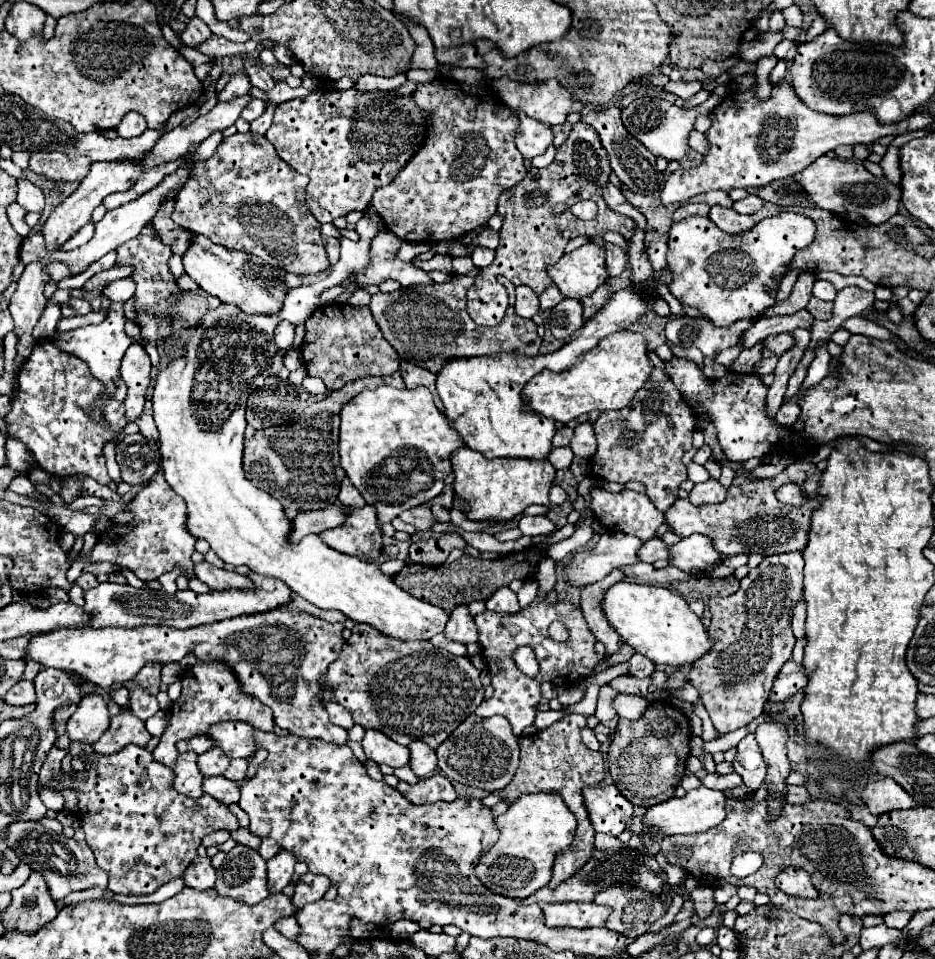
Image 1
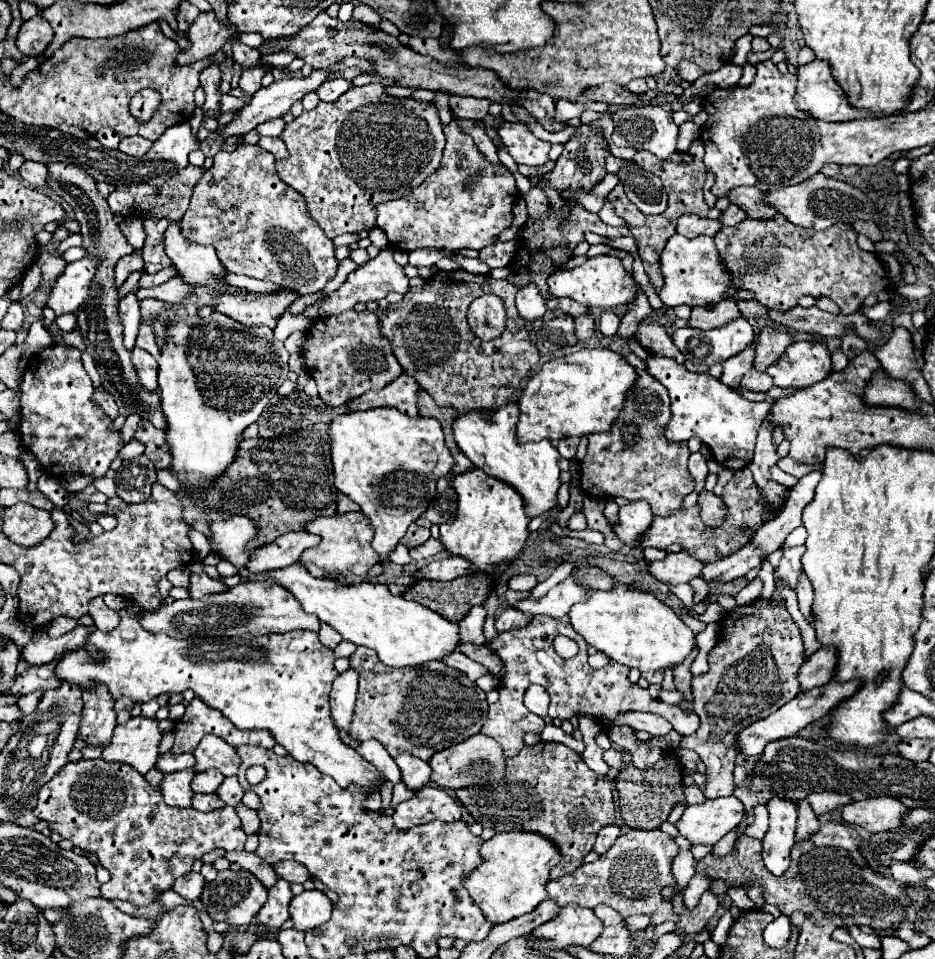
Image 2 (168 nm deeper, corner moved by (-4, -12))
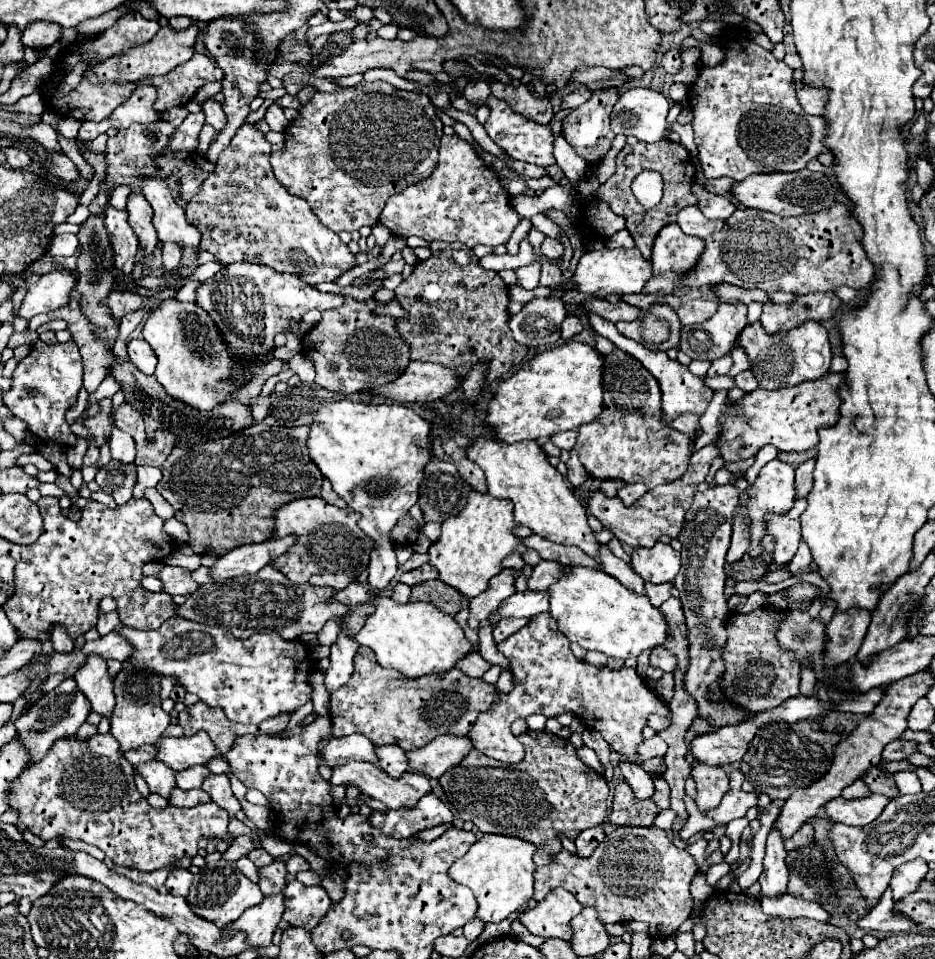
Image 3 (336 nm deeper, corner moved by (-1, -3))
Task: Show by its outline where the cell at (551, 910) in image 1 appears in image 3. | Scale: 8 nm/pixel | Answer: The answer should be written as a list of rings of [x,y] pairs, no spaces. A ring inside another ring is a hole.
[[[556,889],[550,891],[544,901],[538,901],[534,907],[528,907],[518,919],[532,935],[570,941],[572,939],[570,919],[576,917],[580,911],[582,905],[572,893]]]

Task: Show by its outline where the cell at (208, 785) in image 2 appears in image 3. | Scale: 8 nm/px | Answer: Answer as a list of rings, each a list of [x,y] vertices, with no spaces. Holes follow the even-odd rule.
[[[204,765],[184,769],[184,771],[176,773],[176,787],[180,787],[180,789],[198,789],[208,775],[210,775],[210,771]]]

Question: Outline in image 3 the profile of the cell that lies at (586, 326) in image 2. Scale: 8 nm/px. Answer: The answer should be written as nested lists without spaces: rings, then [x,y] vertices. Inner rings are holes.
[[[568,315],[568,317],[564,319],[564,323],[560,325],[560,335],[562,335],[562,339],[572,339],[572,337],[578,335],[582,329],[584,329],[584,327],[582,327],[580,319],[578,319],[576,315]]]

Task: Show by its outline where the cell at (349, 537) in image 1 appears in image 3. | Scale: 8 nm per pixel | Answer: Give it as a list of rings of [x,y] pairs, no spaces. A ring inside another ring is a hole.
[[[308,497],[308,499],[294,499],[292,503],[286,503],[284,507],[276,509],[276,527],[272,533],[272,539],[294,535],[296,543],[280,557],[276,557],[270,565],[276,567],[282,575],[286,575],[292,583],[312,583],[312,585],[330,585],[334,589],[344,589],[350,583],[358,579],[362,571],[366,571],[368,561],[370,561],[370,541],[368,537],[360,531],[358,521],[360,515],[350,511],[350,509],[338,509],[334,505],[328,505],[320,497]]]

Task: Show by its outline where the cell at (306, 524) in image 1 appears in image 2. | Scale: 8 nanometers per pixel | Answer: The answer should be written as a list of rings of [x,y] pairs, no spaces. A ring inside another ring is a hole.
[[[307,530],[299,532],[289,532],[279,536],[277,540],[261,546],[255,556],[247,562],[249,572],[265,572],[265,570],[275,570],[275,568],[285,568],[291,566],[299,560],[299,556],[307,550],[319,544],[319,536],[309,534]]]

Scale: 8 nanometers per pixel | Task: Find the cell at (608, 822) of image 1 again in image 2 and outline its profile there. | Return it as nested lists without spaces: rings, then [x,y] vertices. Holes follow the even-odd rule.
[[[609,824],[607,828],[603,828],[603,830],[597,834],[597,842],[595,842],[593,850],[595,850],[597,854],[605,854],[605,852],[611,848],[611,844],[615,844],[615,840],[619,838],[619,834],[621,834],[621,828],[619,828],[617,824]]]

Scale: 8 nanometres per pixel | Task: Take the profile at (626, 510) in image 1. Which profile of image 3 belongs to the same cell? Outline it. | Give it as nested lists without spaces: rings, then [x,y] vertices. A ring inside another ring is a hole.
[[[634,483],[634,485],[624,485],[622,489],[618,489],[618,497],[624,501],[624,505],[634,505],[648,489],[642,483]]]

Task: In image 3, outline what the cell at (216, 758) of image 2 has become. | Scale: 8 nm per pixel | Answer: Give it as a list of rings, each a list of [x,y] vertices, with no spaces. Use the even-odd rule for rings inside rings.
[[[204,731],[180,739],[160,737],[156,741],[156,747],[158,747],[156,759],[164,761],[174,771],[182,771],[192,765],[206,765],[216,753],[214,743],[208,739]]]

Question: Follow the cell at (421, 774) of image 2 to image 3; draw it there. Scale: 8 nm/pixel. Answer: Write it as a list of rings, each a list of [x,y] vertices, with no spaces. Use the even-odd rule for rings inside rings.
[[[396,745],[376,747],[376,757],[378,757],[378,769],[388,773],[392,779],[398,779],[402,773],[410,769],[404,751]]]

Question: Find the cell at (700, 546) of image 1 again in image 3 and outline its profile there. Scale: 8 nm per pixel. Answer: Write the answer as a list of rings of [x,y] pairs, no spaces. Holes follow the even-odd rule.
[[[658,541],[652,549],[638,547],[632,553],[630,567],[650,583],[668,583],[680,571],[680,553]]]

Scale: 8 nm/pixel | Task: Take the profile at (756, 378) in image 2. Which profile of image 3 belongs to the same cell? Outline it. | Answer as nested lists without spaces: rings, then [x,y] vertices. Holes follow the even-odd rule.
[[[742,371],[742,373],[738,373],[738,375],[734,377],[734,383],[736,383],[736,387],[742,389],[744,393],[750,393],[750,391],[754,391],[754,389],[758,387],[758,381],[754,379],[754,375],[752,375],[750,371]]]

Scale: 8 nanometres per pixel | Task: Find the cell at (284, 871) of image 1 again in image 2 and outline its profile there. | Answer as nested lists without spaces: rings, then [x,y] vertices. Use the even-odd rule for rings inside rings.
[[[279,878],[275,888],[269,888],[269,898],[267,898],[265,906],[259,910],[259,914],[255,916],[255,920],[265,924],[269,928],[269,932],[275,932],[289,918],[291,898],[293,898],[291,884],[283,878]]]

